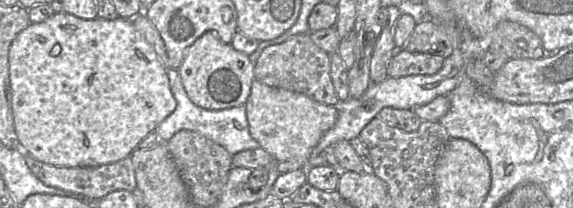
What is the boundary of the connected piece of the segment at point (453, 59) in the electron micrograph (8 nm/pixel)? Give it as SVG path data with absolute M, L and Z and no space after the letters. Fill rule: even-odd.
M455 48L450 56L445 58L441 69L433 75L410 75L399 78L388 77L381 83L370 80L367 90L360 98L351 98L341 101L335 105L337 120L334 126L326 131L321 137L315 153L322 153L327 146L333 146L339 141L350 141L359 137L362 129L380 112L384 107L398 109L410 109L424 105L437 96L445 96L452 92L461 82L465 74L465 59L460 48Z

